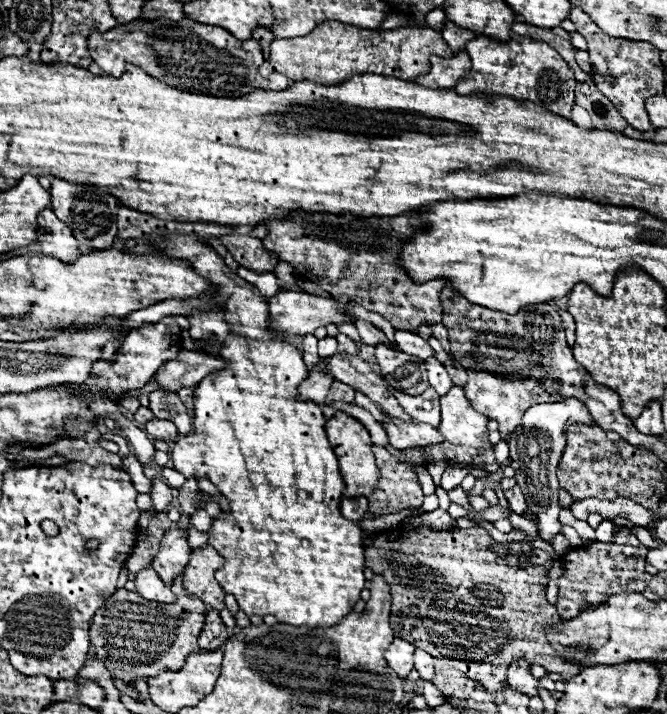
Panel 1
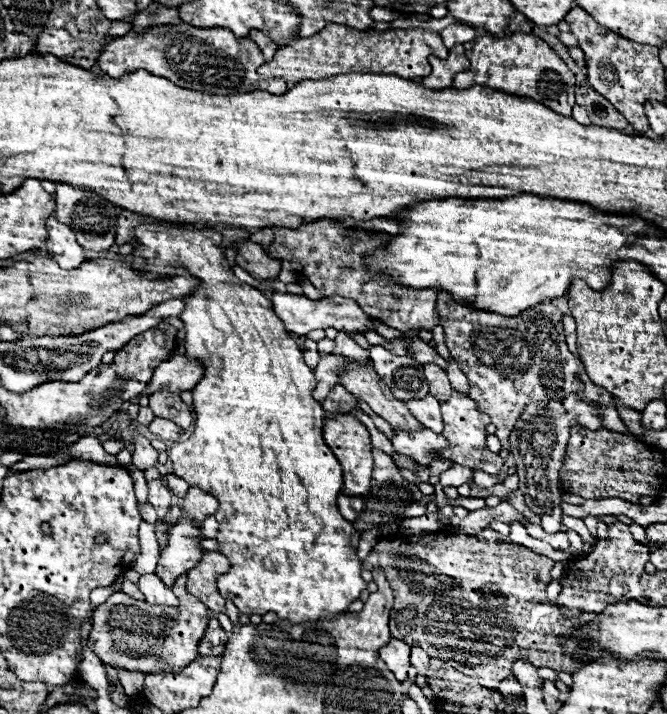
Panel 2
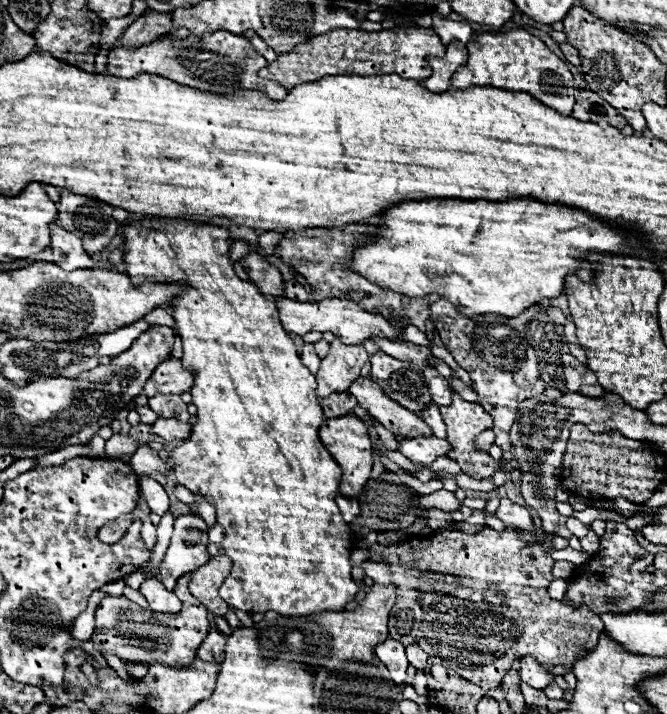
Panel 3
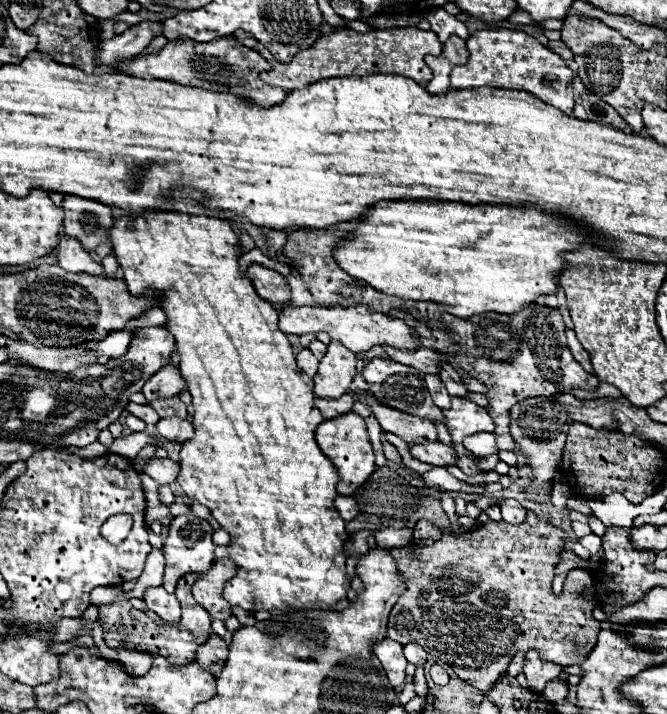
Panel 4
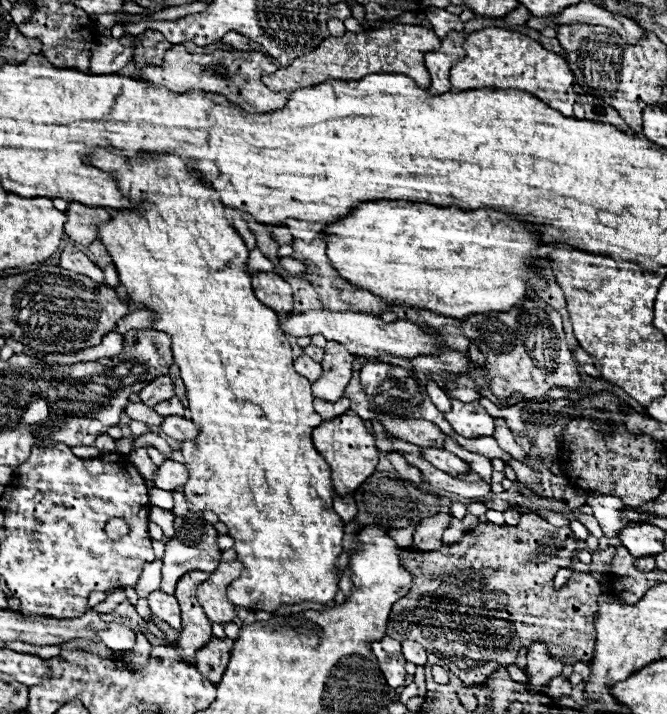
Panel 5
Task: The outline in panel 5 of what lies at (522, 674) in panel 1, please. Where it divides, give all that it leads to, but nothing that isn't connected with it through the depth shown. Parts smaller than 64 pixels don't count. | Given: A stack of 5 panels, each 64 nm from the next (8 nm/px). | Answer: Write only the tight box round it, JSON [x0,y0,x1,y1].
[528,642,562,692]

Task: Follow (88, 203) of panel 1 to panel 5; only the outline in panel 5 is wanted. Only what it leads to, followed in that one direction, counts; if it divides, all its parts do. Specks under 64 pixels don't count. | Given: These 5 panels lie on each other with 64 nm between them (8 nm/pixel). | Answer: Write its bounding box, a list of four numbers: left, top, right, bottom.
[64,202,112,248]

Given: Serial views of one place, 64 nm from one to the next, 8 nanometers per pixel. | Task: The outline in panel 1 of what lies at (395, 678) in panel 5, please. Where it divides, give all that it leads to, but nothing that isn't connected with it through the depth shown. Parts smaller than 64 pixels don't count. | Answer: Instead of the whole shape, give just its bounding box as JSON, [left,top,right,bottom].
[384,638,416,678]

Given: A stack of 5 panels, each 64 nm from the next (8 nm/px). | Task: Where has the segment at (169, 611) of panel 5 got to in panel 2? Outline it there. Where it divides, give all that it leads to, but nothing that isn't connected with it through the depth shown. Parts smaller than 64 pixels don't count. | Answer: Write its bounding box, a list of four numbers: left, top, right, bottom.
[138,574,178,606]

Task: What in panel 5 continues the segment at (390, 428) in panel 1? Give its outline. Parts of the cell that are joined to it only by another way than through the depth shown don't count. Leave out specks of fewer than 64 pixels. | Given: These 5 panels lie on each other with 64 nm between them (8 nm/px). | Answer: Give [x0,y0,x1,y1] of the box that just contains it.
[422,448,470,476]

